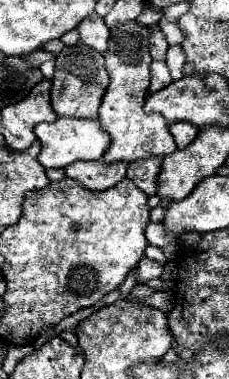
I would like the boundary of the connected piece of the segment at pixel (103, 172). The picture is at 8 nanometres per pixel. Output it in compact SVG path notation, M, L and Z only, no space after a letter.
M101 160L93 162L73 162L73 166L67 166L65 172L69 178L85 184L93 192L107 190L121 182L127 172L127 162L113 162L113 166L105 166Z

